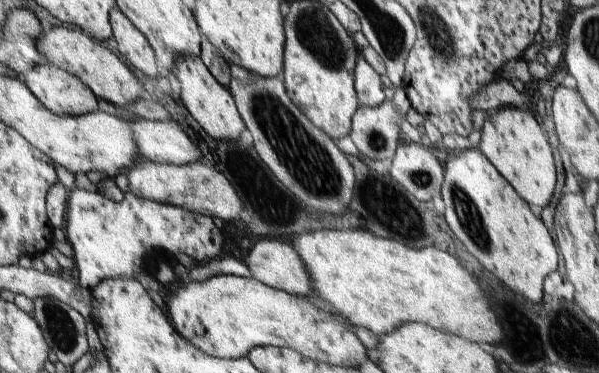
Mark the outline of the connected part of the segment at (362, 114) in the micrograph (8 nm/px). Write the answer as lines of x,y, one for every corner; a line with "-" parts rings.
392,101
378,107
358,107
352,115
350,139
354,153
370,161
392,159
400,143
400,121
404,115

